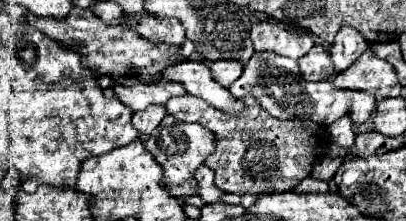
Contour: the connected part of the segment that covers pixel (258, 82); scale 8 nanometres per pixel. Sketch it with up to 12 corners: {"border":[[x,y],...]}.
{"border":[[251,56],[229,86],[273,118],[363,124],[377,98]]}

